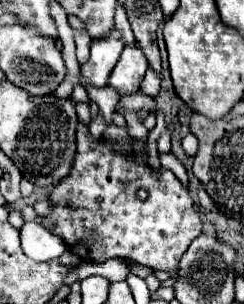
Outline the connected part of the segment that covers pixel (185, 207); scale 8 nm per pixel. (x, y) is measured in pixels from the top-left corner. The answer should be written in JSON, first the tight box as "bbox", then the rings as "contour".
{"bbox":[43,125,203,275],"contour":[[[77,125],[77,155],[69,177],[61,181],[51,193],[51,213],[43,217],[43,225],[53,225],[51,233],[61,237],[71,253],[83,261],[107,261],[107,259],[129,259],[131,263],[145,265],[153,271],[161,269],[169,275],[177,273],[177,265],[183,253],[189,249],[193,239],[203,231],[199,213],[193,209],[189,191],[169,169],[151,169],[135,157],[135,153],[125,153],[119,145],[91,143],[93,137],[89,127]]]}

